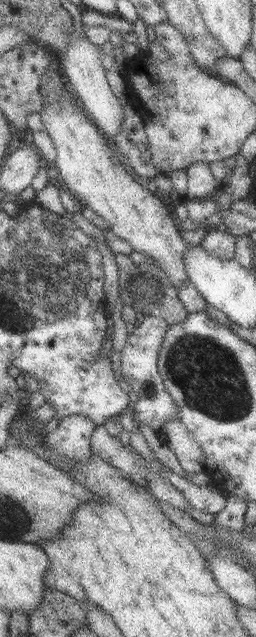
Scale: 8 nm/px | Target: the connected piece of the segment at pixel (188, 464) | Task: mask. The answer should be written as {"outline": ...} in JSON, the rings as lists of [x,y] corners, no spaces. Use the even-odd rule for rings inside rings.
{"outline":[[[167,419],[164,429],[164,445],[167,445],[178,457],[182,469],[188,473],[204,471],[205,456],[195,436],[183,423],[175,419]]]}

